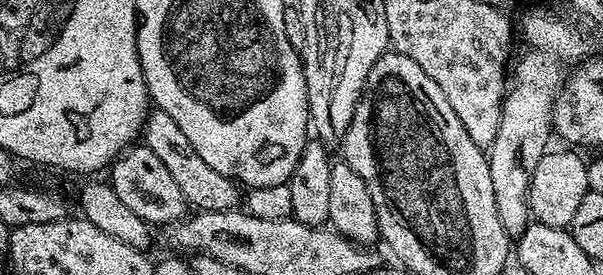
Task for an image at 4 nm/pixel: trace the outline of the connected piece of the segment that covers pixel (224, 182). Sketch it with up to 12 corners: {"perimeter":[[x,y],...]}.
{"perimeter":[[154,109],[143,144],[198,211],[238,209],[243,194]]}

